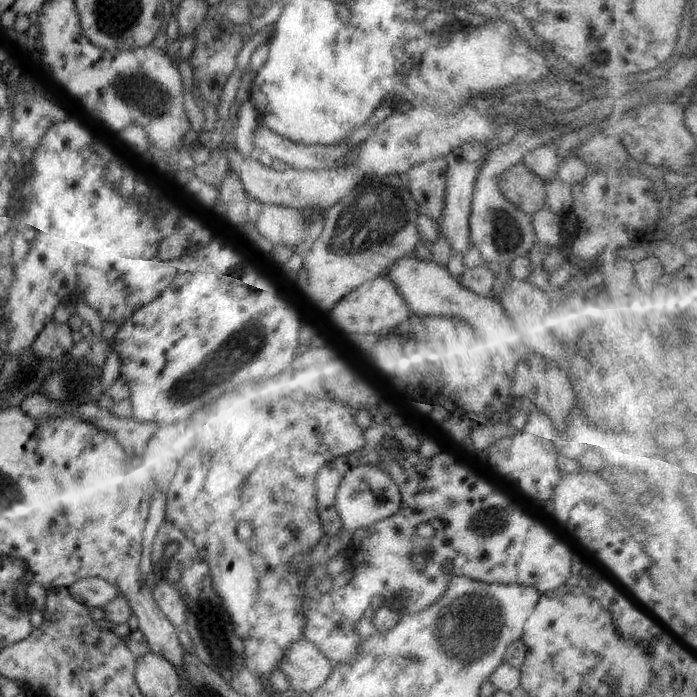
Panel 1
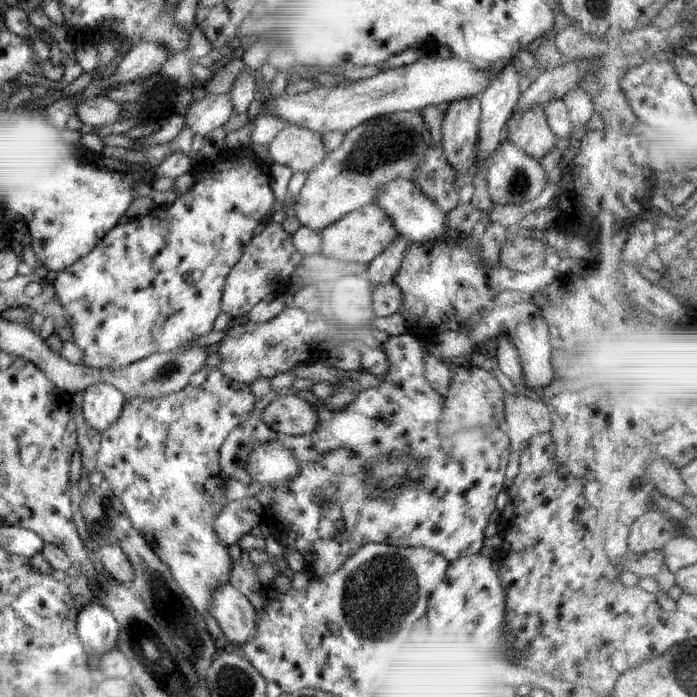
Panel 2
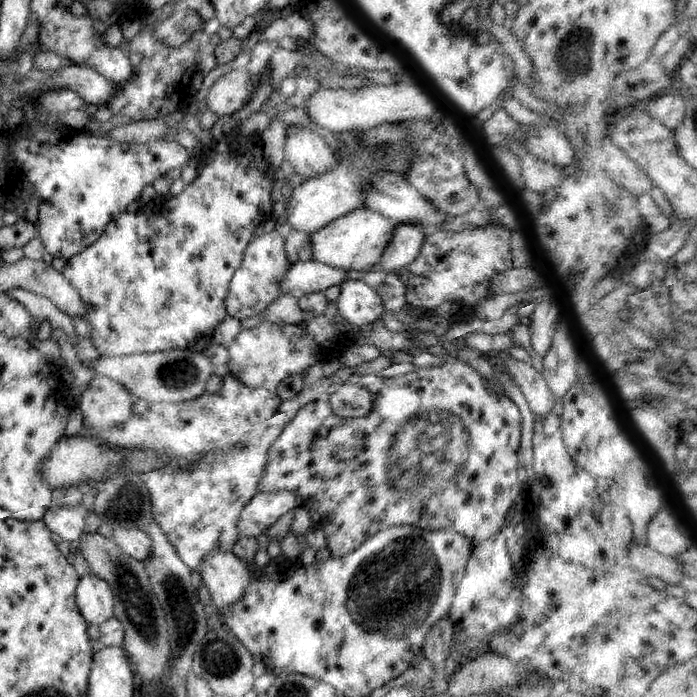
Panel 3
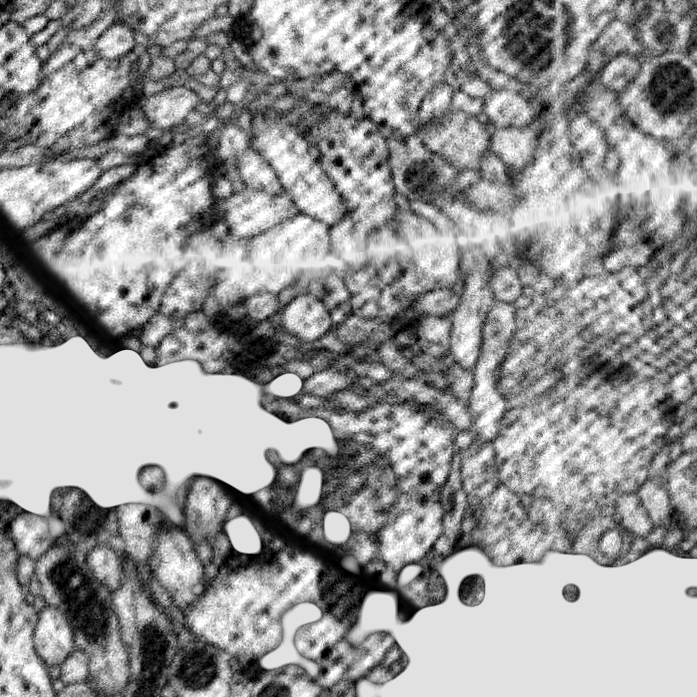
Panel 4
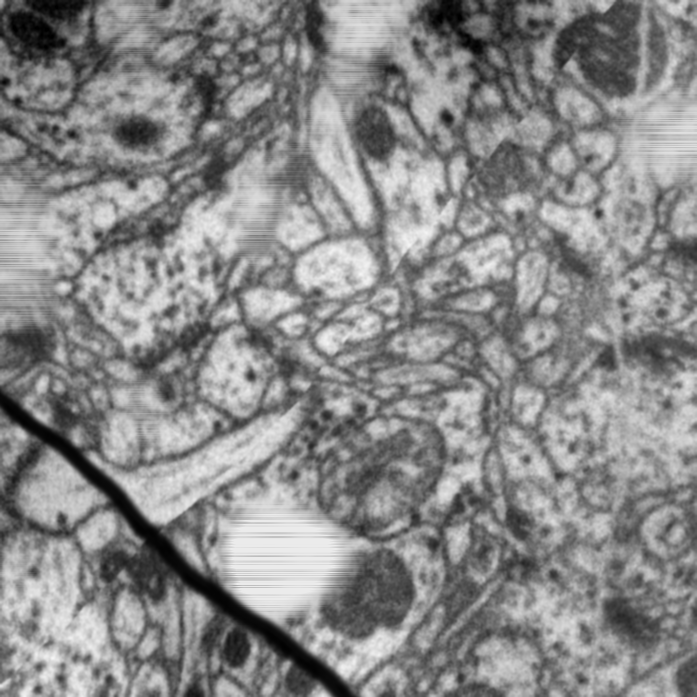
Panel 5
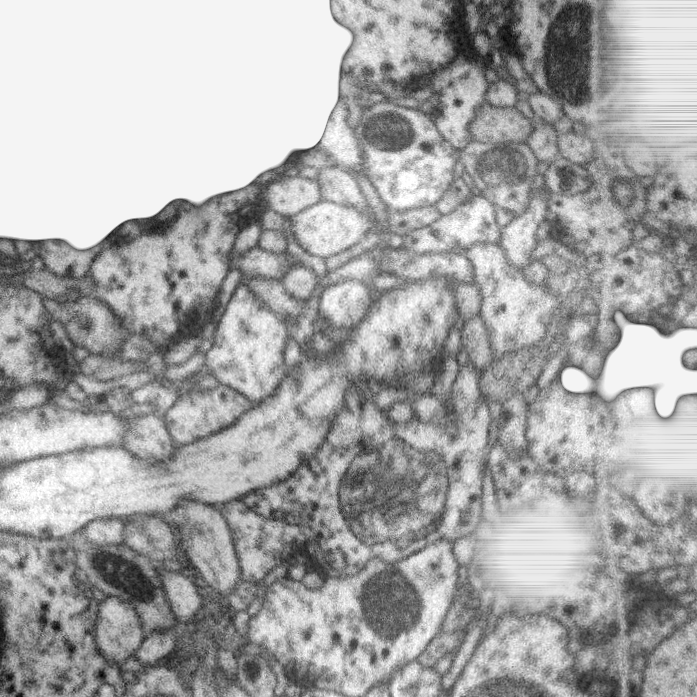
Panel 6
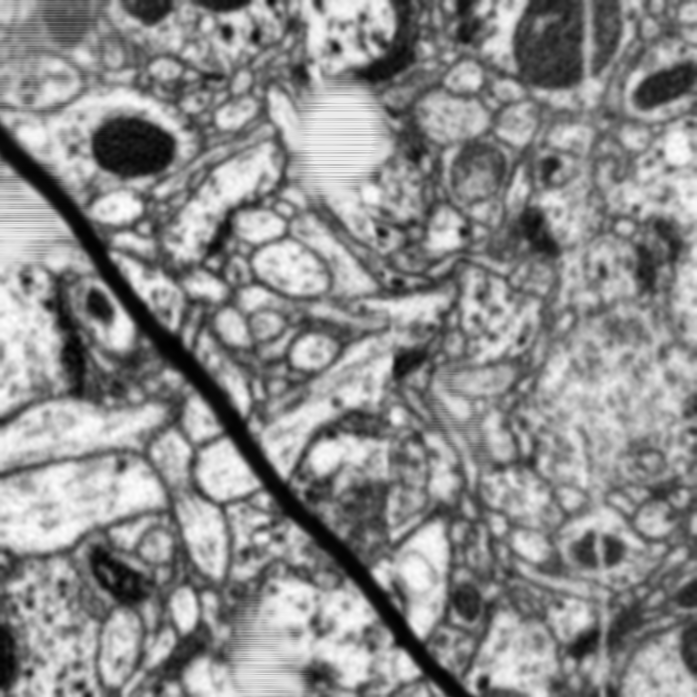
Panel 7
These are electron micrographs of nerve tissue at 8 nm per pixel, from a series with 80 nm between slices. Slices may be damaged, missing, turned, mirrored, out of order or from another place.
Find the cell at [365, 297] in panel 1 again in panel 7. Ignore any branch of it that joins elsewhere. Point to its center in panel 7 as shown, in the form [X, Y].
[287, 266]

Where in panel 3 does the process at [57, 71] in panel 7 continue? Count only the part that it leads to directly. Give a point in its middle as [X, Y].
[73, 38]

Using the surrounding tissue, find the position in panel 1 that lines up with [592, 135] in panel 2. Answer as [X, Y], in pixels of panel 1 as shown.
[589, 181]

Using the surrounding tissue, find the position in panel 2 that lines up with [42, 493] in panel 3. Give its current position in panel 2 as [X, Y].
[60, 509]

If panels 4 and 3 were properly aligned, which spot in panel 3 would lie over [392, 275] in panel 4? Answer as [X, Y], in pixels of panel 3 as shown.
[441, 261]

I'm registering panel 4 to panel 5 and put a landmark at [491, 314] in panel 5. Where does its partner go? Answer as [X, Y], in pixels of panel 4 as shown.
[437, 319]

